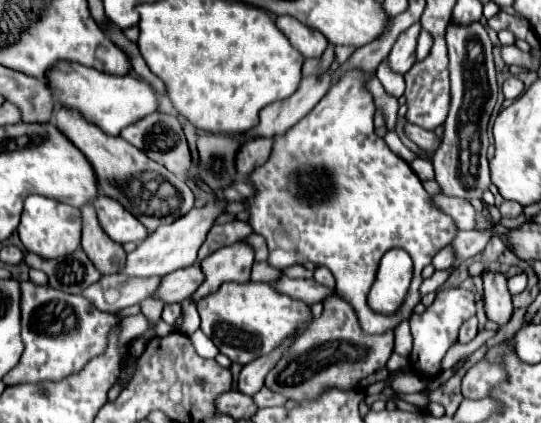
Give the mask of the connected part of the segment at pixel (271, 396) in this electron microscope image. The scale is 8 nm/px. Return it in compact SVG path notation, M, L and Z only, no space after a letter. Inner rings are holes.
M262 387L252 399L254 399L256 407L274 407L274 405L284 405L284 401L286 401L282 395L272 393L272 391L266 389L266 387Z

